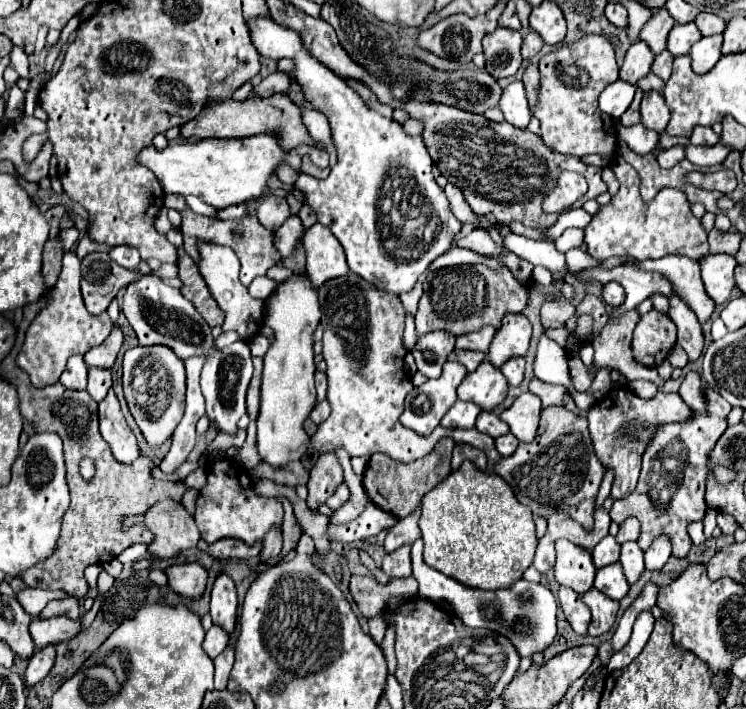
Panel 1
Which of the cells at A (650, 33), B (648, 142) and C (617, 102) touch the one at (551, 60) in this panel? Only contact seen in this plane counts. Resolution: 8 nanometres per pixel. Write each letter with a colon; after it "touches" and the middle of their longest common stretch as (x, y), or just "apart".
A: apart
B: touches (616, 131)
C: touches (598, 102)

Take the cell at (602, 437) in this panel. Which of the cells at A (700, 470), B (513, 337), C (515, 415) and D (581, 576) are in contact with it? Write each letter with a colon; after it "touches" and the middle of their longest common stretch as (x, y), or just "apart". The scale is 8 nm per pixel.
A: touches (643, 452)
B: apart
C: apart
D: apart

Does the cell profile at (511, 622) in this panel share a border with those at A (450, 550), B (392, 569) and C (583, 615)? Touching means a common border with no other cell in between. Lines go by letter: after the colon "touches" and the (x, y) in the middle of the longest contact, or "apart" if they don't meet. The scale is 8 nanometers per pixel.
A: touches (456, 579)
B: touches (410, 560)
C: touches (557, 601)

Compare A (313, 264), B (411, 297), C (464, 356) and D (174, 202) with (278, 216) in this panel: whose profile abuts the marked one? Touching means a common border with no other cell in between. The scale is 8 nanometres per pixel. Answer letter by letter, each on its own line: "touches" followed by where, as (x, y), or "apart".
A: apart
B: apart
C: apart
D: touches (261, 223)

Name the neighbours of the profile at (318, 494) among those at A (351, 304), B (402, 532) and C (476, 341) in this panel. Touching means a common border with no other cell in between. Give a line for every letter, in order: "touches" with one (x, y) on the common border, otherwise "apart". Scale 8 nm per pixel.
A: touches (325, 452)
B: apart
C: apart

